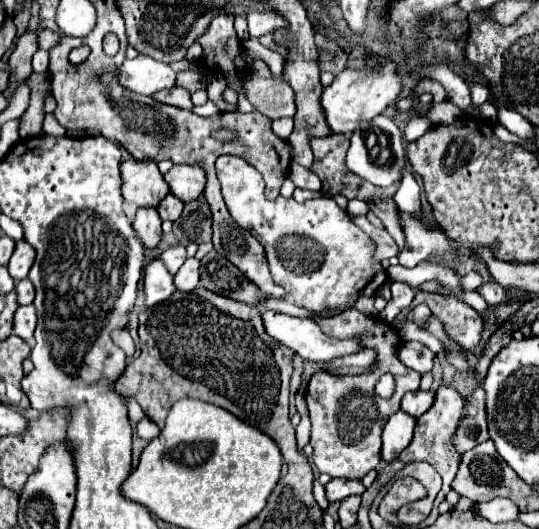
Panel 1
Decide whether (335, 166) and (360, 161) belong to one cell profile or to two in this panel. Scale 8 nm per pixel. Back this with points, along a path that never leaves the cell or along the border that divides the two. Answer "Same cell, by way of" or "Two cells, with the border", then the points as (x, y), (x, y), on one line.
Two cells, with the border (350, 136), (349, 150), (346, 154), (346, 164), (349, 171), (380, 188), (389, 188), (398, 184)

